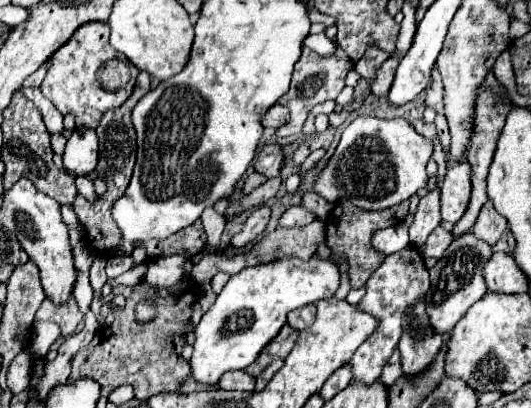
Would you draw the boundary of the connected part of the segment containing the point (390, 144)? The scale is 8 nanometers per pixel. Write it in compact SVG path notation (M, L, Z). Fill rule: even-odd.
M357 117L345 131L343 137L335 149L335 155L329 159L327 167L323 169L321 177L315 183L315 191L325 197L329 203L335 203L341 197L347 197L353 205L365 209L365 211L379 211L393 207L411 195L415 195L419 189L427 185L427 171L425 165L429 157L433 155L433 143L419 135L411 123L405 119L377 119L377 117Z

